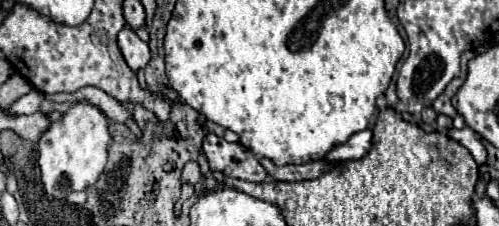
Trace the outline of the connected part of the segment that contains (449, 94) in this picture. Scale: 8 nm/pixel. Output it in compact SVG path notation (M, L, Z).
M455 78L451 84L449 84L449 88L445 88L445 92L433 102L433 108L439 112L439 114L445 114L445 116L457 116L457 110L453 108L453 104L451 104L451 98L457 94L457 90L463 86L463 82L465 82L465 78Z

